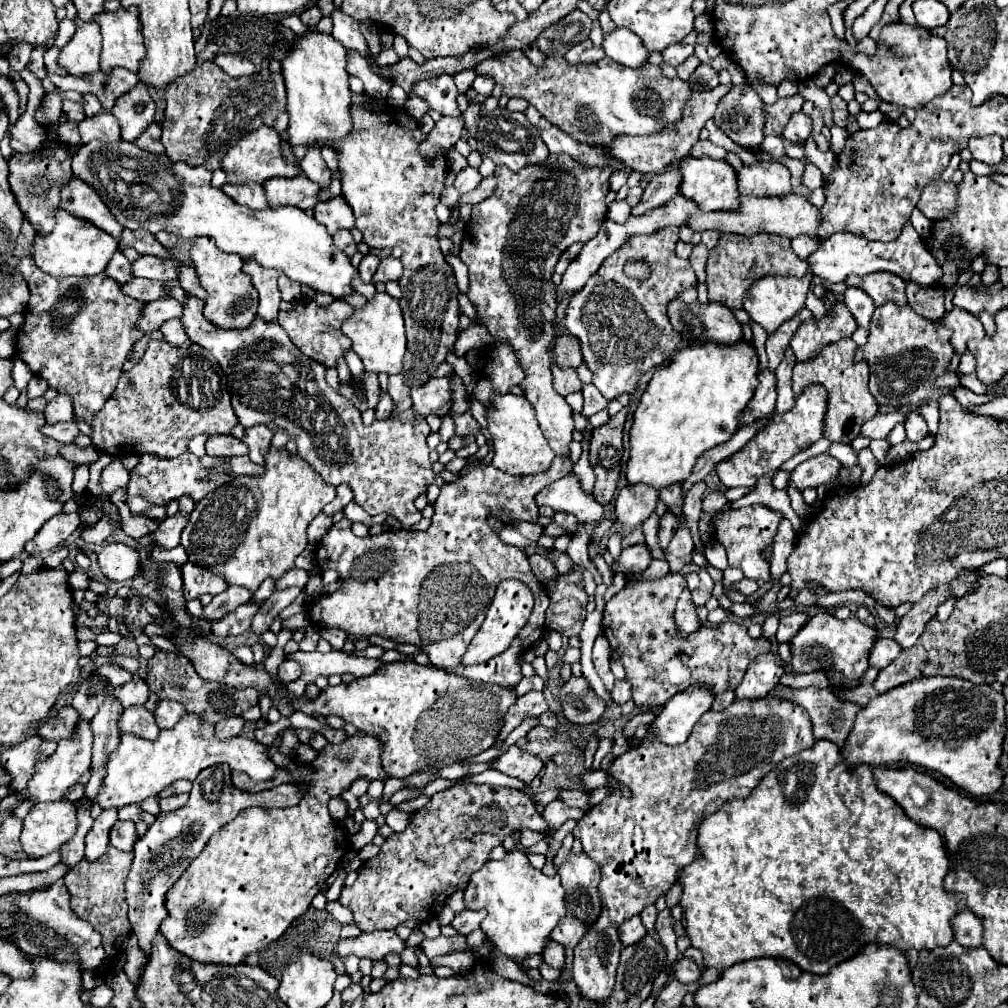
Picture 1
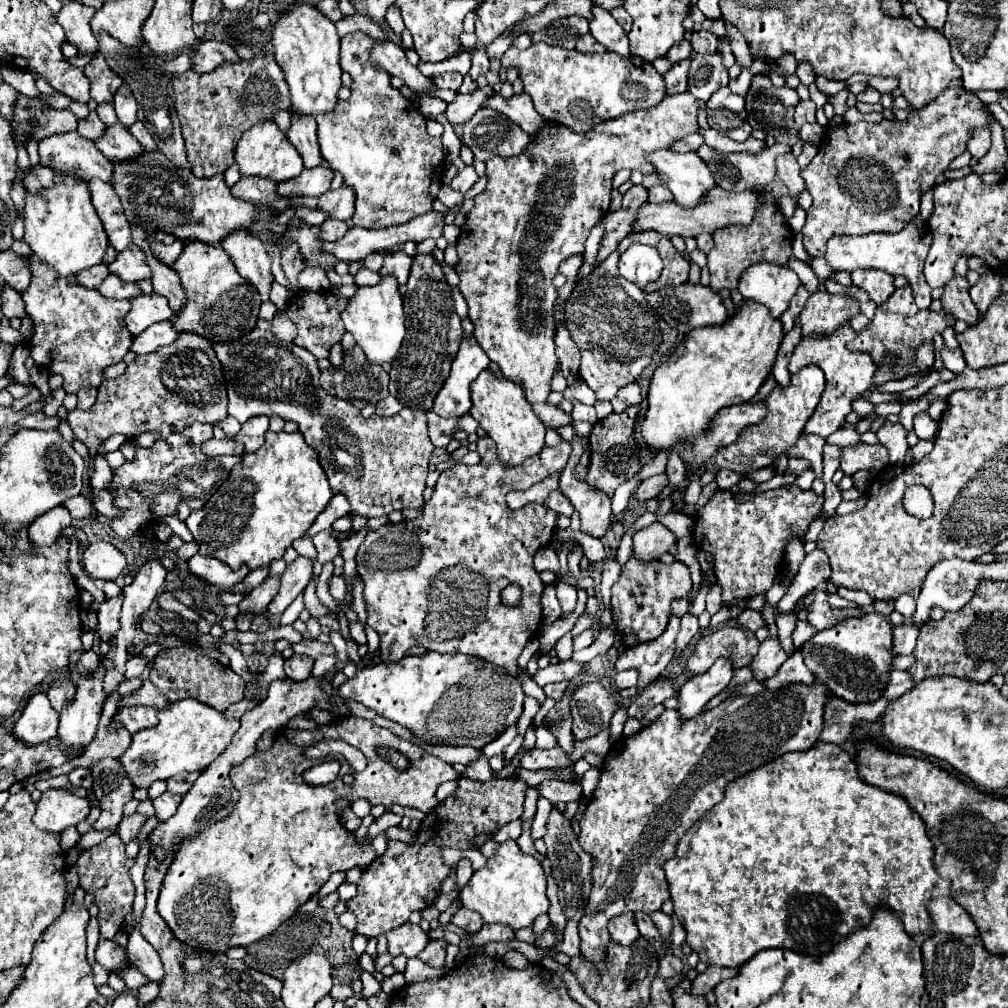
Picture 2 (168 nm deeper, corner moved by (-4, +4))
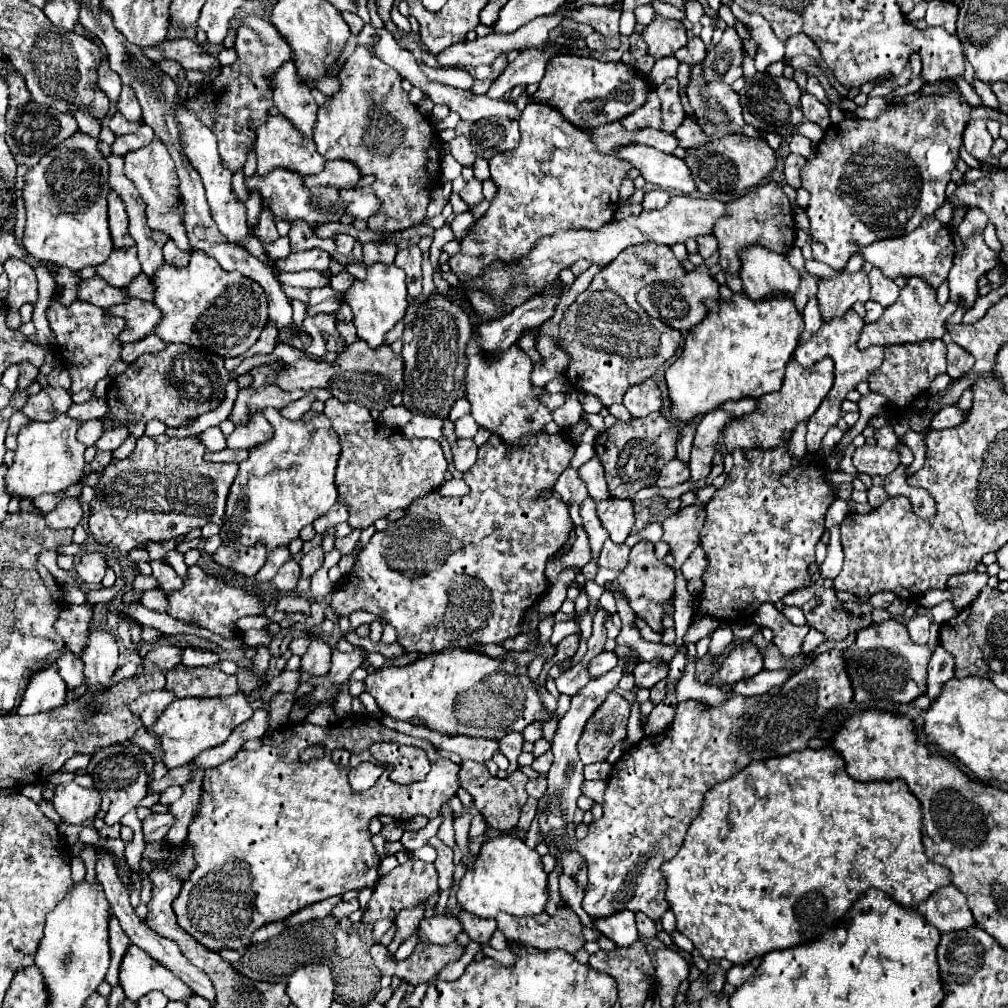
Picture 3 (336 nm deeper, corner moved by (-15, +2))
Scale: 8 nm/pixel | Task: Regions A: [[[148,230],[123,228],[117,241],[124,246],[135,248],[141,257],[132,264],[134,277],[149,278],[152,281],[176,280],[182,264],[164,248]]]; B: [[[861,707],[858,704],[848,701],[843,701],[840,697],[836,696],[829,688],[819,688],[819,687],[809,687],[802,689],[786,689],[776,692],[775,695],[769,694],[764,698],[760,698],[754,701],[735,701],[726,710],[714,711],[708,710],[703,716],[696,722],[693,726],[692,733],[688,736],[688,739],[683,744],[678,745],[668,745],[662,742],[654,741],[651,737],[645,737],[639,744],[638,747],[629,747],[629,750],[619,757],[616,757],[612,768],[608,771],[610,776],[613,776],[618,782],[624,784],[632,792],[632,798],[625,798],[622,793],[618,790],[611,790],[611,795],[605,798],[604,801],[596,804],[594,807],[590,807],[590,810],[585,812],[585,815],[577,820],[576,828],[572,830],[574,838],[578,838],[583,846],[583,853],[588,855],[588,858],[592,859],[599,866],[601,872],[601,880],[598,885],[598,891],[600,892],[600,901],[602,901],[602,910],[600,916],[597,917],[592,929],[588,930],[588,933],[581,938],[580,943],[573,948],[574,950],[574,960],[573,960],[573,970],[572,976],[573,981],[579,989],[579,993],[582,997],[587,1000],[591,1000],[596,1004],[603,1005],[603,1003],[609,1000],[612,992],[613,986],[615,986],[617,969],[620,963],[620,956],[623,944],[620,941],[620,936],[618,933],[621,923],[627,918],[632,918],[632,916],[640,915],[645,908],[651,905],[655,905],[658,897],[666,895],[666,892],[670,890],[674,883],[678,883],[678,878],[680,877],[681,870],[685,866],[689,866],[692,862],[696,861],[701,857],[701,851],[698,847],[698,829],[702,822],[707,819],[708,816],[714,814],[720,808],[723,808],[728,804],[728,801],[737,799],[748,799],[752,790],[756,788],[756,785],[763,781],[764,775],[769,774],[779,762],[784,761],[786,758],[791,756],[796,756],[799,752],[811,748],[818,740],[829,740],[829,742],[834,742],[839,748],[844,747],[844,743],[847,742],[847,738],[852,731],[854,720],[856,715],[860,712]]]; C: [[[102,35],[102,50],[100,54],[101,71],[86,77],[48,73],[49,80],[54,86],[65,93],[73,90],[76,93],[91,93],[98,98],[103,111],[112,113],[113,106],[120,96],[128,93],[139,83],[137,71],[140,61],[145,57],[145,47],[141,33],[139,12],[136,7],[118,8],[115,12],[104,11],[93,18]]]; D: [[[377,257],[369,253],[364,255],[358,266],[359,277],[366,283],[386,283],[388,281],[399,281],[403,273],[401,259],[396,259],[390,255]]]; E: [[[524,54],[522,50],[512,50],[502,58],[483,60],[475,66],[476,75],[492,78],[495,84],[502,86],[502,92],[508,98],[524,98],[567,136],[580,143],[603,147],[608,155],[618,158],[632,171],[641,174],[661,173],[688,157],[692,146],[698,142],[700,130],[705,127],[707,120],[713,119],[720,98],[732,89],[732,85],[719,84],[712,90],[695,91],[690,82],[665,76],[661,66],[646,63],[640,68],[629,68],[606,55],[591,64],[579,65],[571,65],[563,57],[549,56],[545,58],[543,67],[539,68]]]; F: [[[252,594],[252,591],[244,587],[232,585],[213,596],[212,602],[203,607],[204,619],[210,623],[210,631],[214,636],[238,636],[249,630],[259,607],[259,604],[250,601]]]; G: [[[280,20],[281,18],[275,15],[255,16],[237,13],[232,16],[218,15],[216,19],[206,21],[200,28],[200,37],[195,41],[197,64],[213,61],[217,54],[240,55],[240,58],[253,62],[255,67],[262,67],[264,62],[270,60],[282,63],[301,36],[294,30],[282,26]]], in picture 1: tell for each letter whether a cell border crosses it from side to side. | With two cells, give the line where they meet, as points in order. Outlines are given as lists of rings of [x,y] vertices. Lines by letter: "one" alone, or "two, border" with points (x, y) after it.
A: two, border (141, 255), (150, 254), (174, 258)
B: two, border (774, 695), (795, 701), (805, 710), (808, 714), (812, 735), (815, 740)
C: two, border (101, 71), (109, 73), (115, 67), (120, 67), (136, 73)
D: two, border (382, 256), (371, 278), (373, 282)
E: two, border (695, 91), (684, 104), (680, 118), (674, 124), (655, 133), (618, 136), (603, 148)
F: two, border (250, 602), (247, 601), (238, 605), (230, 613), (210, 623)
G: one

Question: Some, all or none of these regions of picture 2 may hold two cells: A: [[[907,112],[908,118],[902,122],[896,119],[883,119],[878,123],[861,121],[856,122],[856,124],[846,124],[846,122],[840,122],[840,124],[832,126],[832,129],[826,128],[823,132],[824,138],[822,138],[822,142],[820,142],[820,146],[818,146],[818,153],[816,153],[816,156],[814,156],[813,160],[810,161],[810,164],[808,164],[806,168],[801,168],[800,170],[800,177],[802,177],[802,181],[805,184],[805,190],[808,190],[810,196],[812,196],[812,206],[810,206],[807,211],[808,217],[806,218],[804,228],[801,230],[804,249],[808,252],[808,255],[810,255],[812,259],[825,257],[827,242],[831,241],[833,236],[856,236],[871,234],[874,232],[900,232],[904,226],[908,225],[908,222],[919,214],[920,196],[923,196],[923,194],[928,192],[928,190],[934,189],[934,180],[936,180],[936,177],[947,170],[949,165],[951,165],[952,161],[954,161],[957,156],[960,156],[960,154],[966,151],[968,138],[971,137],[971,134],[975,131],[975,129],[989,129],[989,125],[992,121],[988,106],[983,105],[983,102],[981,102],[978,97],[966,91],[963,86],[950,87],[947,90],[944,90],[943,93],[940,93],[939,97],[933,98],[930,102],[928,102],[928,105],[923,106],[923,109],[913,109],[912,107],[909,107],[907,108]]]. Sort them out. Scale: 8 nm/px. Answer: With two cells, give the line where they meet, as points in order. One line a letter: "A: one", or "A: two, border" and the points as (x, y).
A: one

